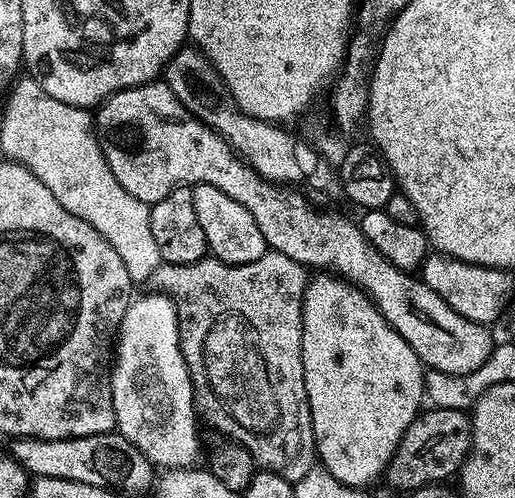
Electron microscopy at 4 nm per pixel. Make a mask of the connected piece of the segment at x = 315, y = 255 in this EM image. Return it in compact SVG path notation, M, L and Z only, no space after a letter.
M160 79L152 80L139 86L131 86L127 90L119 90L114 96L109 96L101 101L95 112L95 131L97 140L103 150L103 158L107 158L107 166L111 166L111 174L119 178L119 186L127 190L127 194L135 194L147 205L153 205L167 194L171 194L173 188L210 184L223 194L235 198L239 206L247 206L251 210L251 218L259 226L259 234L263 234L266 245L272 251L279 254L287 254L295 262L304 264L309 270L324 270L326 273L340 276L348 280L356 288L369 295L373 305L383 314L385 321L390 324L397 333L415 350L415 354L426 369L443 374L455 374L466 376L493 353L495 339L488 327L479 322L471 322L471 318L463 318L463 314L455 314L431 286L427 286L413 272L399 270L361 232L356 223L353 224L345 216L335 216L331 212L320 212L307 197L293 186L275 184L273 181L260 176L246 160L234 152L232 146L218 134L214 128L209 127L204 120L194 113L188 112L175 98L175 94L169 89L169 85Z

